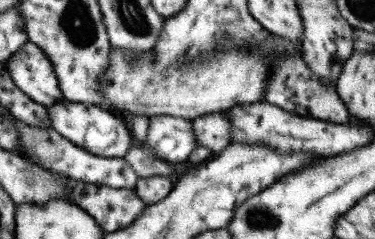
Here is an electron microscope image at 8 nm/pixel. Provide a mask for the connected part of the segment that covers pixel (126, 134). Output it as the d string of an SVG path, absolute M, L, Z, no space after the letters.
M63 100L53 106L47 106L47 111L49 111L49 119L51 119L51 128L73 142L74 145L95 156L121 158L136 143L130 125L116 117L111 110Z

